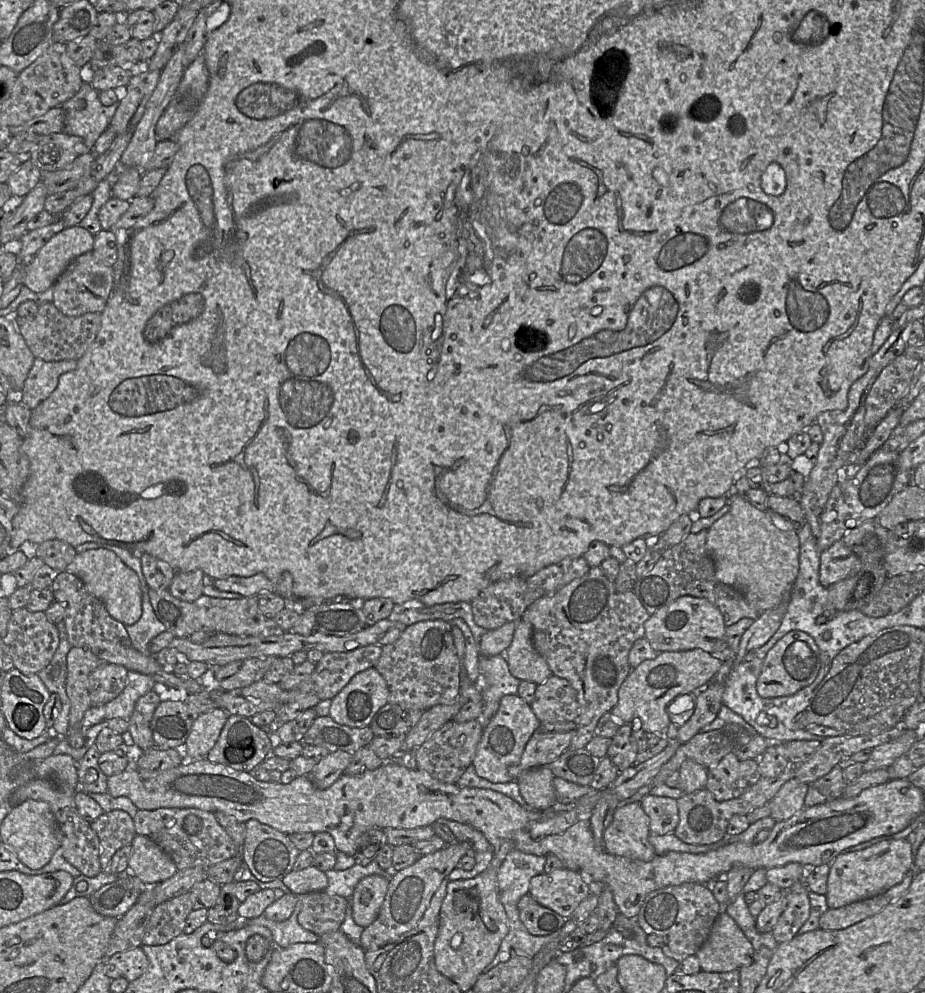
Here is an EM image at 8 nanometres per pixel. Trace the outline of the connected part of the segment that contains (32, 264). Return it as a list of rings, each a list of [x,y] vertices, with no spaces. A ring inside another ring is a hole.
[[[66,227],[26,263],[23,285],[36,293],[53,287],[60,275],[76,257],[93,250],[94,236],[85,228]]]

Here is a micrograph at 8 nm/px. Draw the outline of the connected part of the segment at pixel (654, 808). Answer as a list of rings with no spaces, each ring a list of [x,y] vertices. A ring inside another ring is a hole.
[[[647,794],[640,801],[640,805],[649,818],[650,833],[655,835],[674,833],[679,823],[676,799]]]

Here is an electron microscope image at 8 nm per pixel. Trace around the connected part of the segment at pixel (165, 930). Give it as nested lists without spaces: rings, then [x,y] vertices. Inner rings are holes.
[[[189,892],[155,906],[145,928],[142,944],[163,945],[182,934],[192,910]]]

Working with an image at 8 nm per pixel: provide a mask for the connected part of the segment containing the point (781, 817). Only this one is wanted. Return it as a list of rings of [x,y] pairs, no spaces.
[[[796,778],[787,781],[769,802],[770,816],[776,821],[784,821],[805,808],[804,801],[808,785]]]

